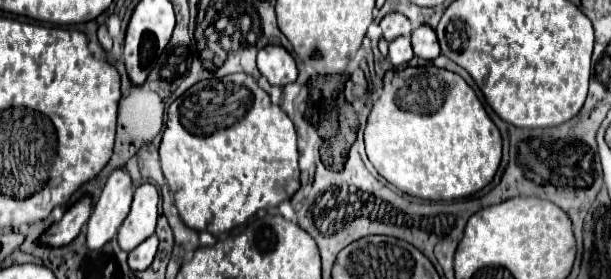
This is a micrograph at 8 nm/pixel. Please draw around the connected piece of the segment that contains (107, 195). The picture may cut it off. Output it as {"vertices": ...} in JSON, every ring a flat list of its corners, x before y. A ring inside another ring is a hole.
{"vertices":[[123,168,113,170,87,222,87,246,91,250,99,250,117,234,119,226,129,214,131,200,133,182,129,172]]}

